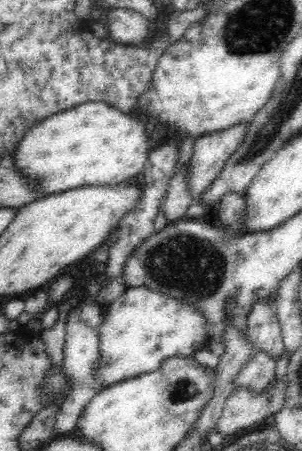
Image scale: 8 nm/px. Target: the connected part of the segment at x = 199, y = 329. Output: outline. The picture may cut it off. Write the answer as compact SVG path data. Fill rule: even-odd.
M128 287L124 294L109 304L99 326L98 353L100 353L100 360L98 360L98 370L94 372L96 373L94 379L98 381L100 390L117 382L156 370L168 357L190 357L197 350L206 348L205 343L209 335L206 333L206 323L204 322L206 322L206 317L192 303L186 303L182 299L170 297L166 293L160 293L148 287Z

